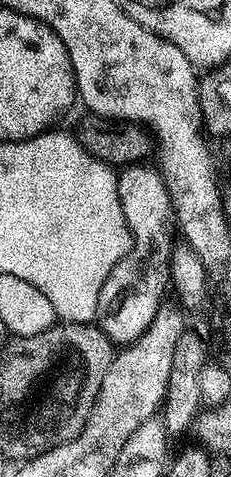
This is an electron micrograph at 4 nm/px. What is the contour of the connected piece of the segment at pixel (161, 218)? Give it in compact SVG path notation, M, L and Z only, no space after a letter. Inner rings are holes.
M128 165L118 175L118 197L128 227L132 231L132 248L110 269L100 290L95 322L113 344L132 343L154 321L158 309L165 302L164 290L170 287L168 263L172 259L174 216L172 202L159 170L149 165Z

